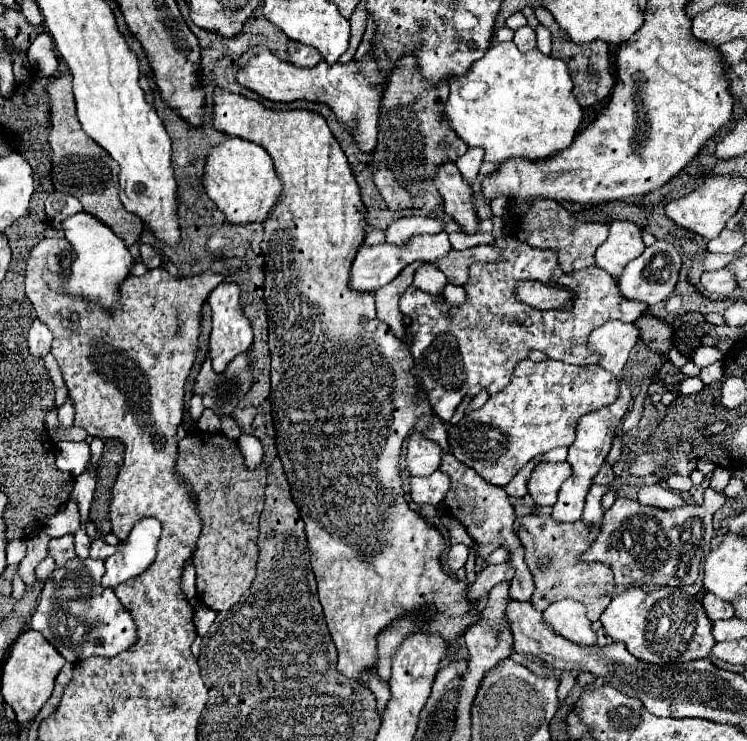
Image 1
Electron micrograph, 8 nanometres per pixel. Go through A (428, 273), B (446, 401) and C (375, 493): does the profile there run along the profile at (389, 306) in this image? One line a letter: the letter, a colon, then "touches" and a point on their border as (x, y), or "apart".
A: touches (414, 272)
B: touches (400, 298)
C: touches (385, 322)

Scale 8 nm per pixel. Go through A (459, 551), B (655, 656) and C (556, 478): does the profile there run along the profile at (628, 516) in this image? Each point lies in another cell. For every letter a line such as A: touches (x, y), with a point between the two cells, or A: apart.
A: apart
B: touches (651, 587)
C: apart

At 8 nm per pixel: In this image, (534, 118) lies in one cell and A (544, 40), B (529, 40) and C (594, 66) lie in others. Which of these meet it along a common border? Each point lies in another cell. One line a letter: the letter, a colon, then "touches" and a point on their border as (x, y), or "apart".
A: touches (542, 52)
B: touches (520, 50)
C: touches (571, 80)

